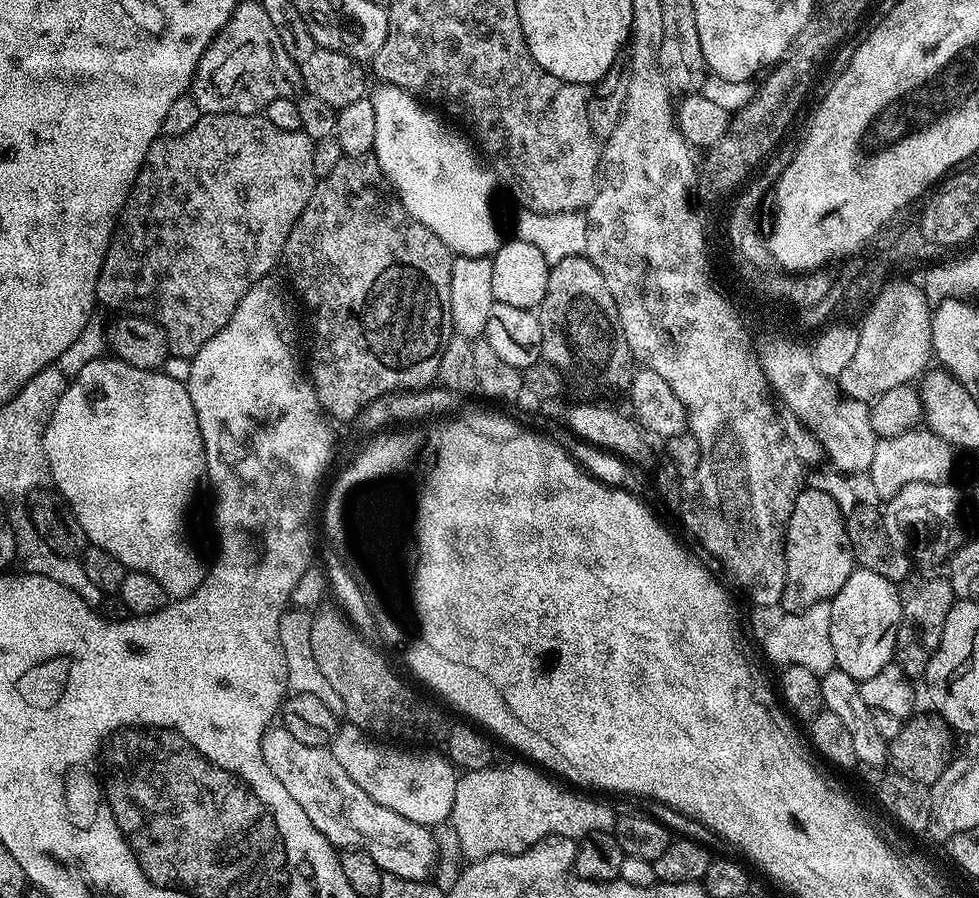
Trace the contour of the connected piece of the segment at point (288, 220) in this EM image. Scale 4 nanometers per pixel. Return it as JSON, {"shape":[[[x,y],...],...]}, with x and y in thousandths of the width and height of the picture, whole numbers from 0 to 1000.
{"shape":[[[213,125],[205,128],[204,134],[198,136],[198,138],[194,140],[194,145],[190,145],[189,148],[182,149],[181,151],[173,151],[171,149],[164,150],[153,163],[153,167],[147,177],[147,183],[143,187],[143,192],[135,205],[135,210],[131,214],[131,224],[129,224],[126,232],[123,233],[123,239],[120,244],[114,266],[110,269],[110,277],[108,278],[106,291],[102,297],[102,304],[100,305],[100,314],[98,315],[99,335],[101,335],[103,340],[111,339],[114,343],[125,343],[121,345],[130,345],[132,349],[150,353],[155,357],[159,357],[159,360],[161,360],[169,370],[169,374],[172,378],[172,390],[177,398],[189,396],[189,399],[195,399],[200,396],[202,394],[202,390],[206,390],[208,382],[210,382],[215,376],[219,376],[219,372],[226,370],[231,363],[231,359],[235,359],[235,354],[239,350],[239,345],[243,341],[243,336],[247,336],[247,332],[253,326],[254,321],[256,321],[258,316],[263,315],[264,310],[270,310],[270,306],[277,301],[281,292],[283,294],[283,292],[287,288],[292,265],[296,261],[296,256],[300,252],[300,247],[304,247],[304,243],[308,238],[308,234],[317,225],[319,213],[323,209],[324,196],[321,192],[321,169],[321,158],[313,150],[312,147],[284,145],[284,140],[280,140],[280,136],[276,136],[273,128],[270,127],[251,128],[243,125]]]}

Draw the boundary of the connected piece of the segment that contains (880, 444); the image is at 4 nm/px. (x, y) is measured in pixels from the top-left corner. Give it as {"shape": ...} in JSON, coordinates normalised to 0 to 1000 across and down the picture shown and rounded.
{"shape":[[[933,479],[896,489],[893,501],[894,524],[890,527],[891,543],[900,552],[900,558],[905,559],[910,552],[917,550],[921,541],[930,541],[930,537],[955,539],[963,536],[967,531],[964,529],[972,521],[972,507],[974,507],[972,496],[947,479]]]}

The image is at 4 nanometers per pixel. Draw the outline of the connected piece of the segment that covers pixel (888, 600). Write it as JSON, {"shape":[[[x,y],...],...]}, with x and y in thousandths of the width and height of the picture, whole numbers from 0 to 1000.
{"shape":[[[874,630],[860,657],[848,669],[848,714],[853,743],[874,758],[893,755],[903,742],[912,738],[921,676],[921,664],[915,660],[915,655],[901,639]]]}

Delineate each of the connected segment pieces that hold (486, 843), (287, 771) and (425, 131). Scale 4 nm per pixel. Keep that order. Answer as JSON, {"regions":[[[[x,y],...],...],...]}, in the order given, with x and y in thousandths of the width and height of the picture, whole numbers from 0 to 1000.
{"regions":[[[[539,849],[534,850],[519,851],[516,855],[499,853],[486,859],[475,859],[467,867],[460,922],[468,929],[471,950],[475,954],[478,953],[479,959],[491,958],[510,949],[536,949],[537,945],[549,940],[551,935],[557,935],[560,931],[596,933],[604,927],[620,927],[628,919],[630,905],[624,904],[615,892],[604,891],[601,886],[591,886],[590,883],[583,882],[583,880],[588,881],[583,876],[575,872],[567,873],[563,869],[565,865],[557,862],[551,854]]],[[[289,808],[275,810],[267,821],[266,830],[268,831],[268,844],[272,844],[272,853],[276,853],[280,866],[284,866],[288,875],[292,875],[296,889],[300,889],[300,893],[304,893],[304,898],[313,902],[313,911],[321,915],[321,920],[340,942],[347,947],[375,949],[378,955],[382,955],[389,972],[398,976],[432,981],[440,977],[437,974],[440,973],[445,958],[447,962],[447,941],[440,921],[433,921],[427,915],[404,906],[402,902],[395,901],[394,898],[387,896],[362,871],[361,866],[358,866],[358,863],[353,862],[348,850],[334,832],[313,831],[313,826],[304,826],[304,822],[300,822],[300,817],[296,817]]],[[[388,91],[385,95],[378,102],[383,137],[380,169],[388,182],[392,197],[400,206],[400,213],[424,245],[451,265],[459,282],[502,286],[513,271],[513,262],[507,255],[507,241],[503,237],[503,217],[507,214],[509,200],[502,186],[486,175],[485,167],[464,144],[457,143],[439,121],[432,120],[429,117],[432,115],[422,104],[401,94]]]]}

